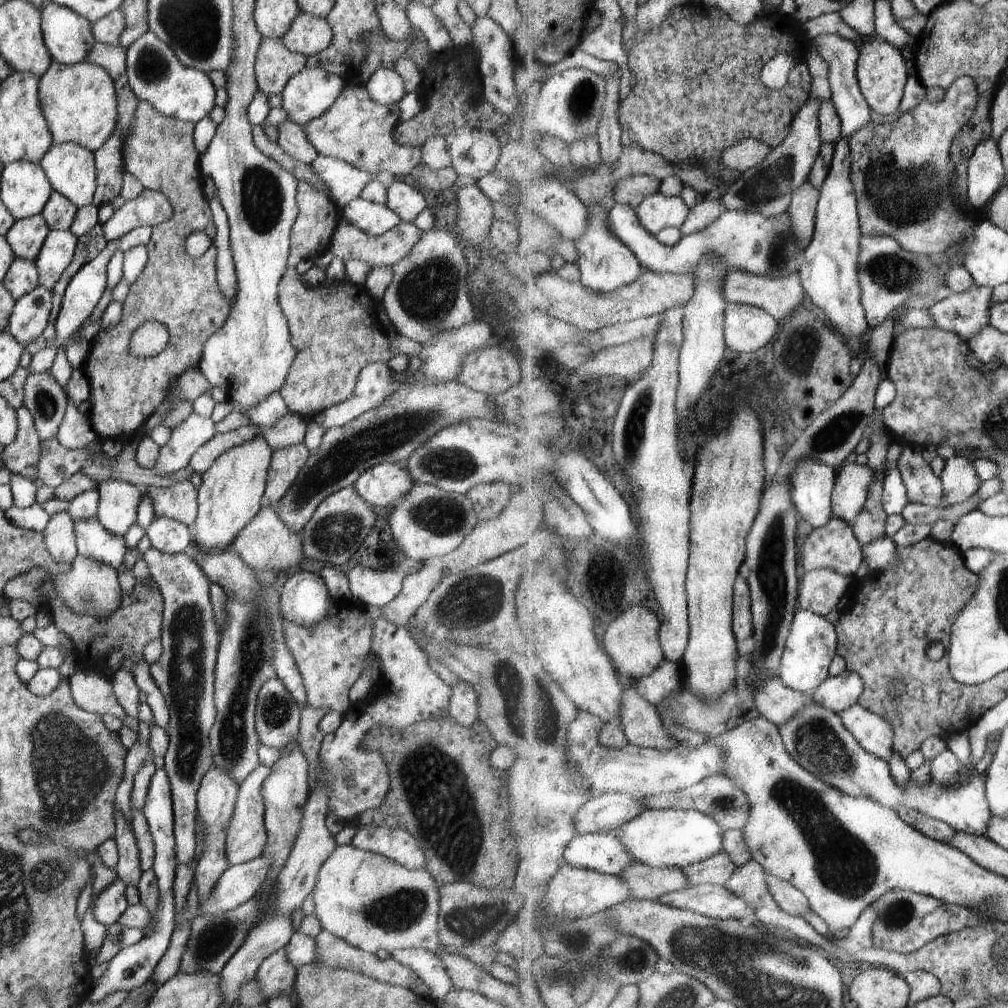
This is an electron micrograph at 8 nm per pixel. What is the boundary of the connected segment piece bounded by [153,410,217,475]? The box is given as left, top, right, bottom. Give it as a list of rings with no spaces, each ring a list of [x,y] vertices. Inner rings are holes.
[[[196,410],[190,412],[185,421],[172,429],[170,440],[159,447],[153,470],[158,475],[184,470],[198,448],[216,436],[214,424],[212,418],[198,416]]]

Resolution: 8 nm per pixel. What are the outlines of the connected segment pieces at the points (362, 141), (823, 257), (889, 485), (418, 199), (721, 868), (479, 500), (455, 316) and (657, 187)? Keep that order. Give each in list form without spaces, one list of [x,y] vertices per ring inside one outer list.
[[[348,84],[340,91],[334,104],[322,116],[306,124],[308,142],[322,156],[347,162],[358,170],[376,175],[390,172],[406,178],[422,164],[422,152],[414,146],[398,144],[394,140],[394,126],[398,123],[398,105],[381,105],[374,102],[363,84]]]
[[[842,137],[837,144],[833,169],[821,188],[817,229],[812,244],[804,253],[801,268],[808,296],[824,310],[830,324],[838,328],[846,340],[852,336],[862,338],[871,326],[866,307],[862,304],[861,242],[865,234],[862,232],[857,188],[853,182],[853,158],[850,140]]]
[[[890,462],[887,466],[887,477],[884,486],[884,508],[889,515],[898,515],[910,504],[908,487],[898,462]]]
[[[394,181],[386,189],[386,206],[393,210],[403,222],[413,221],[420,212],[426,210],[424,196],[406,181]]]
[[[720,852],[704,862],[686,866],[686,874],[690,876],[690,886],[720,885],[725,886],[734,878],[739,866],[728,852]]]
[[[496,482],[496,484],[470,488],[465,495],[472,500],[478,520],[490,520],[490,518],[497,517],[510,504],[510,496],[514,491],[513,485]]]
[[[446,229],[421,231],[421,238],[408,254],[391,266],[393,279],[379,307],[388,315],[393,329],[421,345],[443,330],[462,328],[474,322],[474,308],[468,295],[468,264],[460,239]]]
[[[650,175],[624,178],[616,186],[616,202],[618,204],[630,204],[630,206],[638,208],[646,198],[661,191],[662,183],[660,178]]]

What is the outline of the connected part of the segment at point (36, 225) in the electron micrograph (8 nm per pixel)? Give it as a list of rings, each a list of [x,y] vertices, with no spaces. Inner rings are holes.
[[[40,213],[17,220],[5,237],[15,258],[35,261],[50,231]]]

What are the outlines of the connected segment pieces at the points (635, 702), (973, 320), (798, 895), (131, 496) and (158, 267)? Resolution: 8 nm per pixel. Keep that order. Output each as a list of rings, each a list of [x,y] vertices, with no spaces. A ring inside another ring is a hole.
[[[634,688],[622,694],[620,722],[632,745],[660,750],[678,748],[680,742],[670,736],[658,709]]]
[[[976,286],[963,293],[952,293],[930,308],[936,327],[960,334],[966,342],[990,324],[995,289]]]
[[[767,872],[766,878],[768,878],[770,892],[772,892],[774,900],[780,904],[782,910],[795,916],[808,916],[808,912],[813,906],[810,904],[808,896],[802,890],[794,886],[794,883],[774,876],[770,872]]]
[[[110,478],[97,485],[99,496],[96,516],[98,522],[110,532],[124,538],[130,526],[137,524],[136,511],[142,492],[130,482]]]
[[[138,101],[138,106],[136,109],[135,119],[132,125],[132,134],[130,134],[130,138],[126,140],[124,144],[124,148],[122,151],[123,161],[125,162],[125,170],[130,172],[132,176],[135,176],[140,180],[140,184],[143,184],[145,189],[152,189],[156,192],[160,192],[163,194],[170,203],[170,206],[173,210],[171,217],[166,220],[166,222],[161,222],[156,226],[151,227],[151,236],[150,240],[145,244],[146,250],[148,253],[148,262],[146,262],[144,270],[142,270],[142,274],[139,276],[138,280],[132,284],[129,288],[129,292],[126,296],[122,305],[122,316],[120,316],[120,322],[116,324],[116,326],[112,326],[112,328],[108,328],[108,330],[100,330],[96,336],[91,339],[90,351],[88,352],[88,356],[85,360],[84,365],[84,373],[86,380],[89,384],[89,396],[88,396],[88,424],[90,425],[90,429],[93,432],[97,433],[97,436],[100,437],[103,441],[105,440],[120,440],[120,442],[127,444],[129,441],[134,438],[136,432],[138,432],[138,428],[142,426],[146,422],[146,419],[149,416],[154,414],[154,411],[157,407],[162,404],[162,400],[166,398],[166,390],[170,390],[170,382],[173,382],[177,377],[181,374],[184,374],[188,368],[196,368],[198,364],[202,360],[202,350],[204,350],[204,344],[206,344],[206,340],[210,338],[210,334],[216,332],[216,330],[220,330],[222,326],[224,326],[224,322],[226,322],[226,318],[228,318],[228,314],[230,314],[230,308],[232,308],[231,302],[226,300],[226,296],[220,292],[220,288],[218,288],[218,282],[216,282],[216,246],[212,243],[212,246],[204,252],[204,256],[202,258],[196,258],[196,260],[192,260],[192,258],[188,258],[188,254],[186,254],[186,250],[184,250],[184,240],[190,236],[190,234],[194,234],[194,232],[204,232],[211,241],[215,239],[215,235],[217,234],[217,230],[215,224],[213,222],[212,211],[209,205],[208,200],[204,198],[202,194],[202,180],[200,177],[203,175],[200,170],[199,160],[200,153],[194,148],[193,141],[193,130],[195,124],[191,122],[182,122],[174,117],[168,118],[163,114],[160,114],[158,110],[154,110],[154,106],[150,104],[150,102],[146,101]],[[150,321],[159,322],[166,326],[169,332],[169,340],[168,346],[157,354],[156,356],[150,358],[140,358],[140,356],[132,356],[132,354],[128,354],[128,344],[130,344],[130,336],[132,336],[132,332],[138,328],[138,326],[142,326],[144,322]]]

